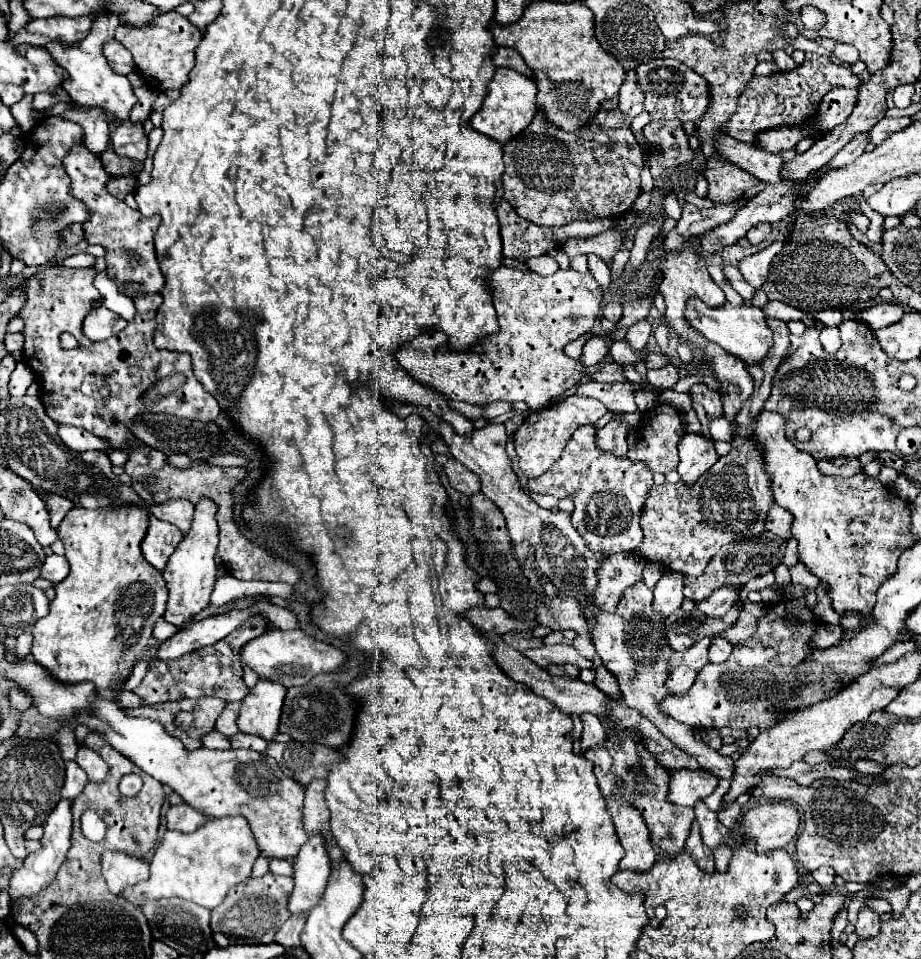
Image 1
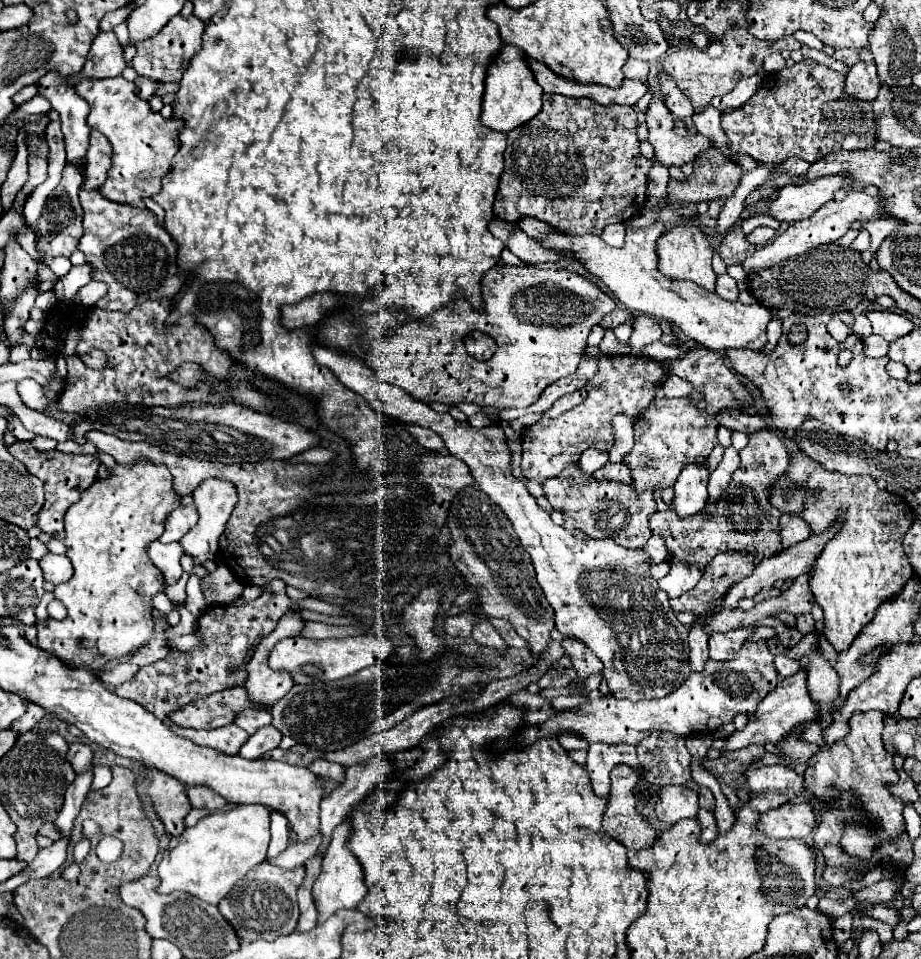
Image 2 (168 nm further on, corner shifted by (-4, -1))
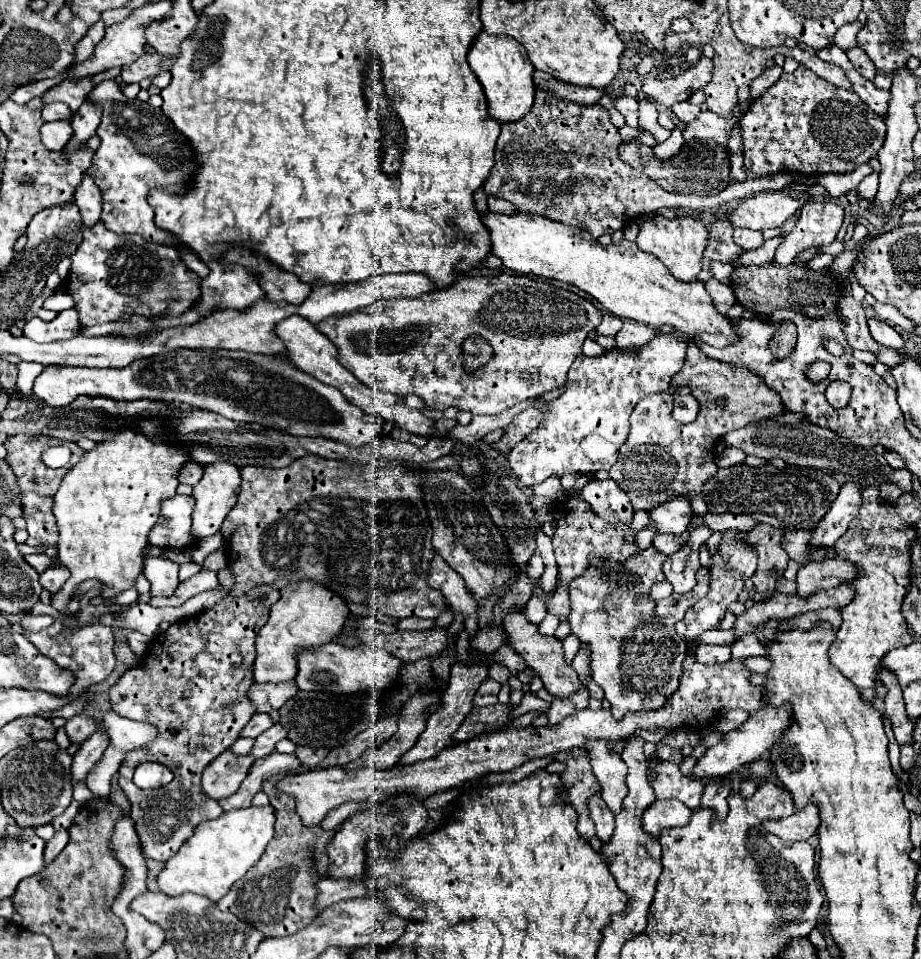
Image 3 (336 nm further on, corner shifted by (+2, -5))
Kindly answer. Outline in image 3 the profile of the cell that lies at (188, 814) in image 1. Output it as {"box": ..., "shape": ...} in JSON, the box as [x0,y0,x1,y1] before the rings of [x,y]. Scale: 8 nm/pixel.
{"box":[202,750,254,800],"shape":[[[226,750],[224,754],[220,754],[220,758],[212,760],[204,768],[204,776],[202,776],[204,794],[214,800],[232,796],[240,788],[240,782],[246,778],[252,762],[254,758],[250,758],[250,754],[238,756]]]}

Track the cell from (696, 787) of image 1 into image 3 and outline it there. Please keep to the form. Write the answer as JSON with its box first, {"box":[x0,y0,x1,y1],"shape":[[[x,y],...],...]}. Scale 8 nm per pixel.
{"box":[642,800,692,838],"shape":[[[656,800],[642,816],[644,832],[658,838],[660,830],[672,826],[686,826],[692,810],[676,800]]]}

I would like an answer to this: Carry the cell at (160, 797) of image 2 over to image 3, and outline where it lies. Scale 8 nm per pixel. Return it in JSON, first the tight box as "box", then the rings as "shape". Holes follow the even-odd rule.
{"box":[110,586,280,862],"shape":[[[258,586],[250,590],[248,594],[244,594],[242,598],[226,596],[214,608],[204,610],[198,616],[192,616],[184,622],[172,624],[166,630],[166,636],[162,632],[154,638],[144,660],[138,664],[138,668],[128,670],[118,680],[118,684],[110,688],[110,704],[116,714],[130,720],[142,720],[158,728],[158,736],[150,740],[146,746],[128,752],[118,770],[118,784],[132,804],[130,816],[134,820],[134,828],[138,832],[140,846],[146,858],[166,862],[170,856],[176,854],[182,842],[192,836],[196,824],[204,820],[212,820],[224,812],[214,798],[208,798],[206,794],[202,794],[200,790],[202,770],[218,754],[222,754],[236,742],[242,728],[256,712],[256,706],[248,702],[248,686],[254,684],[252,682],[252,662],[256,658],[254,640],[260,626],[268,622],[268,610],[278,598],[280,598],[280,592],[274,586]],[[146,760],[154,760],[168,766],[174,772],[174,780],[168,786],[160,790],[152,790],[152,792],[144,792],[142,788],[134,786],[132,782],[134,768]]]}

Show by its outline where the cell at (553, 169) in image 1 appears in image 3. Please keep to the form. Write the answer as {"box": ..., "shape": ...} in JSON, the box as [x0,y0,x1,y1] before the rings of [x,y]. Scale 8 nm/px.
{"box":[482,90,760,238],"shape":[[[536,90],[536,98],[534,98],[534,106],[532,106],[532,110],[524,116],[524,118],[520,118],[520,122],[510,122],[510,124],[502,124],[502,132],[500,132],[500,136],[498,136],[498,142],[496,142],[496,156],[494,156],[494,168],[490,170],[490,176],[484,180],[484,184],[482,184],[482,188],[484,188],[484,192],[488,194],[488,196],[500,196],[500,198],[506,198],[508,202],[512,202],[512,204],[516,204],[516,208],[520,208],[520,210],[532,210],[532,212],[536,212],[536,214],[540,214],[540,216],[544,216],[544,218],[550,218],[550,220],[556,220],[556,222],[562,222],[562,224],[570,224],[570,226],[576,226],[576,228],[580,228],[580,230],[586,230],[586,232],[590,232],[594,238],[600,238],[602,234],[612,234],[612,232],[616,232],[616,230],[620,230],[626,222],[630,222],[630,220],[634,220],[636,216],[640,216],[640,214],[646,214],[646,212],[660,212],[662,208],[672,208],[672,210],[688,210],[688,212],[702,212],[702,210],[708,210],[708,208],[718,208],[720,204],[731,204],[731,208],[734,208],[737,202],[740,202],[748,196],[744,196],[744,192],[746,192],[746,186],[748,186],[748,192],[752,190],[752,180],[760,180],[758,179],[750,179],[748,178],[744,182],[733,181],[730,185],[727,186],[725,190],[719,192],[716,195],[697,195],[697,194],[676,194],[676,192],[666,192],[666,190],[662,190],[654,180],[650,180],[646,174],[642,174],[642,172],[638,172],[638,170],[634,170],[632,166],[628,166],[626,162],[622,162],[620,158],[618,158],[618,146],[622,144],[622,136],[620,136],[620,132],[618,132],[618,128],[610,122],[610,114],[608,114],[608,110],[604,110],[602,106],[578,106],[578,104],[572,104],[572,102],[564,102],[564,100],[560,100],[560,98],[552,98],[552,94],[544,94],[544,90]]]}

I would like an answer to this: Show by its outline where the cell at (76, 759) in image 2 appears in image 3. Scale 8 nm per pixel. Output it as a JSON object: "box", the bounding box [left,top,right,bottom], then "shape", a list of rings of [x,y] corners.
{"box":[66,714,98,744],"shape":[[[80,714],[80,716],[74,716],[72,720],[68,720],[66,724],[66,732],[70,736],[72,742],[78,742],[82,744],[90,734],[94,734],[98,730],[98,722],[92,718],[92,716],[86,716],[86,714]]]}

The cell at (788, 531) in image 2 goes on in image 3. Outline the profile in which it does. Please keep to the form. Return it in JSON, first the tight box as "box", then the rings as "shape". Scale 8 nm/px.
{"box":[782,530,836,566],"shape":[[[792,530],[786,532],[782,538],[782,546],[788,552],[792,560],[796,560],[800,566],[810,560],[820,562],[820,558],[836,558],[836,550],[832,548],[812,548],[810,546],[812,532],[810,530]]]}

